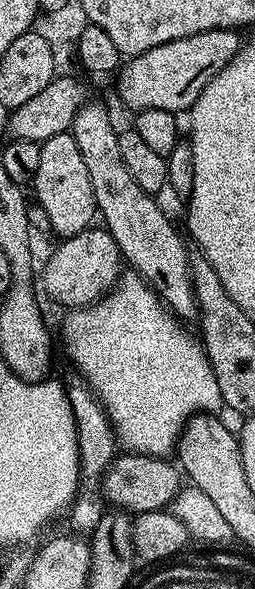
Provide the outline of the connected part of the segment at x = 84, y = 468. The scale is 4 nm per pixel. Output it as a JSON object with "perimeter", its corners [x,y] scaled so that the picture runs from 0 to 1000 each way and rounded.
{"perimeter":[[[306,650],[263,659],[271,689],[286,696],[294,722],[302,723],[310,798],[322,808],[322,827],[298,835],[294,847],[271,864],[271,878],[278,876],[275,902],[294,907],[353,907],[373,902],[380,886],[396,886],[412,868],[412,851],[400,840],[376,830],[369,835],[357,827],[369,822],[376,827],[400,817],[408,801],[435,793],[435,784],[459,772],[459,749],[451,730],[435,725],[435,713],[420,708],[420,699],[404,694],[396,681],[376,676],[337,650]]]}

